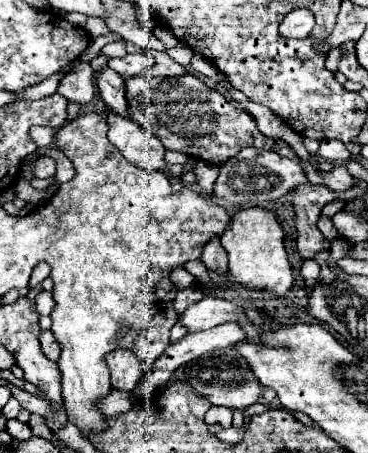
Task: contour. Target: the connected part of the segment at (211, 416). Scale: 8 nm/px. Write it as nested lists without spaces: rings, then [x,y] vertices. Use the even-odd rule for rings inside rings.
[[[211,406],[205,414],[205,422],[209,426],[221,424],[223,428],[229,428],[231,420],[233,420],[233,414],[231,414],[231,410],[225,410],[225,406]]]

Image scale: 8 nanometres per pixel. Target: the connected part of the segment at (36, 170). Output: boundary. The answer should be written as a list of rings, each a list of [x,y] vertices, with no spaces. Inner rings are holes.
[[[39,156],[35,160],[35,164],[33,164],[33,176],[37,176],[37,178],[49,178],[49,176],[55,174],[55,166],[57,166],[57,162],[53,158]]]

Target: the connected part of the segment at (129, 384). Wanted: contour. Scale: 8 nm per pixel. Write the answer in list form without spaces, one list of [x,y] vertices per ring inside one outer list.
[[[129,348],[107,354],[107,364],[111,370],[111,386],[123,392],[133,392],[141,382],[141,374],[145,374],[145,360]]]

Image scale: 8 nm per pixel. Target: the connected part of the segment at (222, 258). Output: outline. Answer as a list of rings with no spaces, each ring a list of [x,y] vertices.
[[[213,238],[211,244],[203,246],[203,256],[201,260],[205,262],[207,270],[219,270],[219,272],[227,272],[227,254],[225,248],[219,244],[217,238]]]

